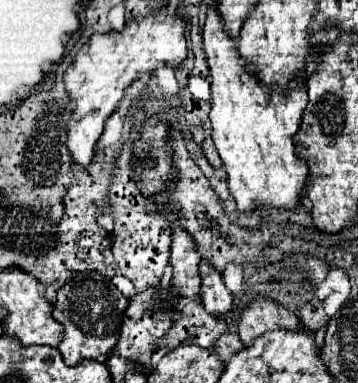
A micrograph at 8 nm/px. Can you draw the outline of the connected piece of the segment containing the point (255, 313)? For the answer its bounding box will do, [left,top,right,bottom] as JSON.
[238,297,300,345]

